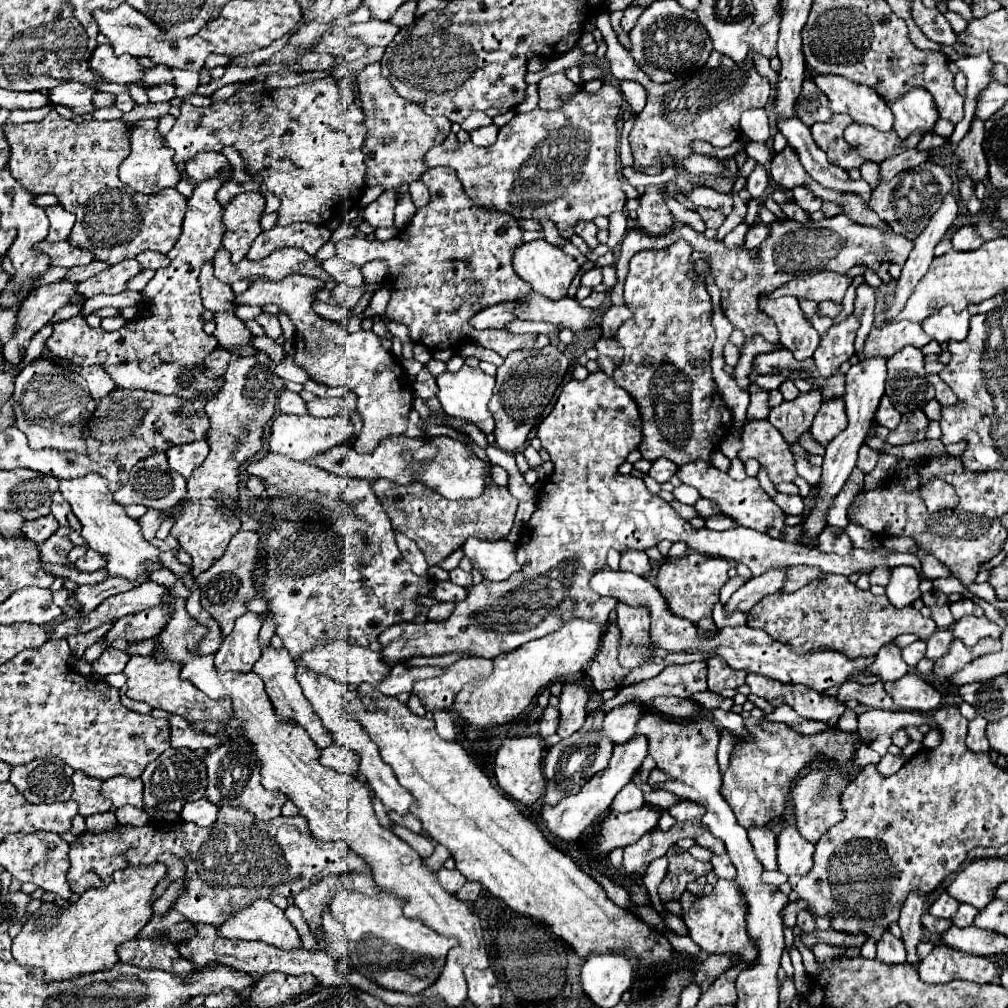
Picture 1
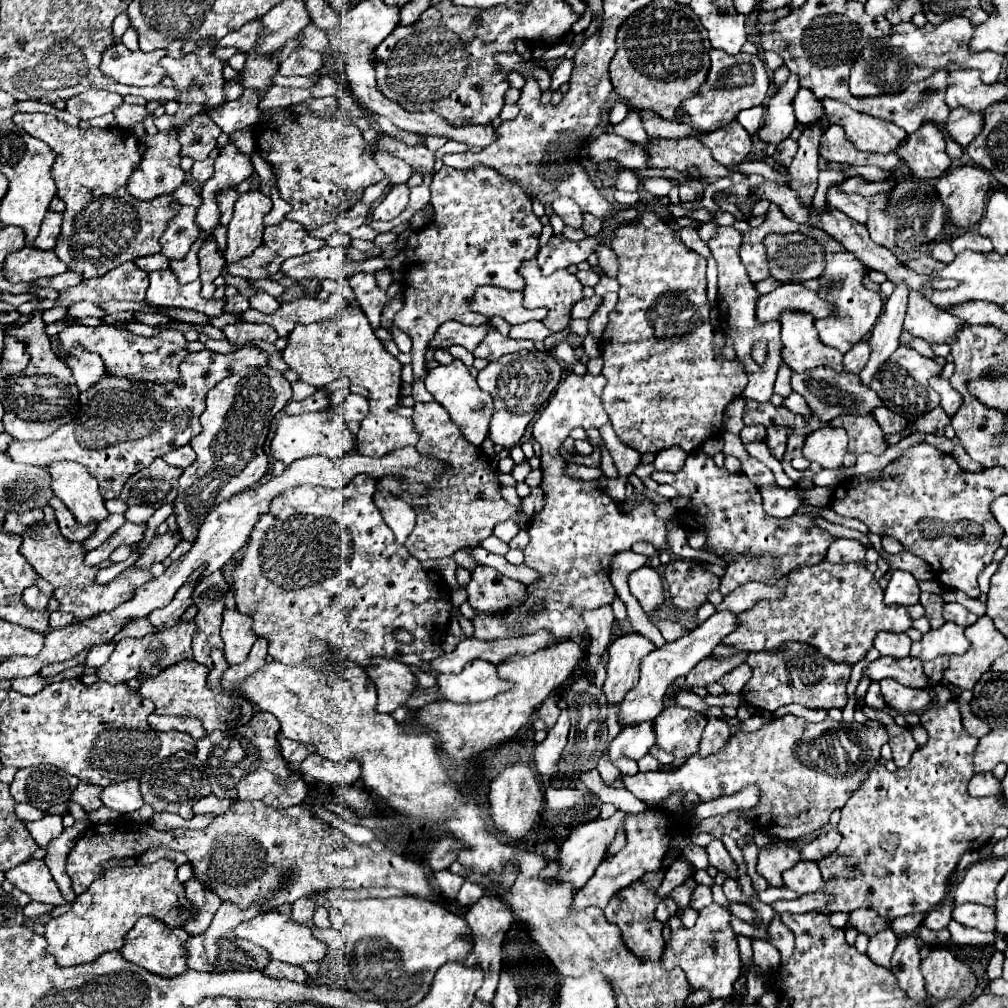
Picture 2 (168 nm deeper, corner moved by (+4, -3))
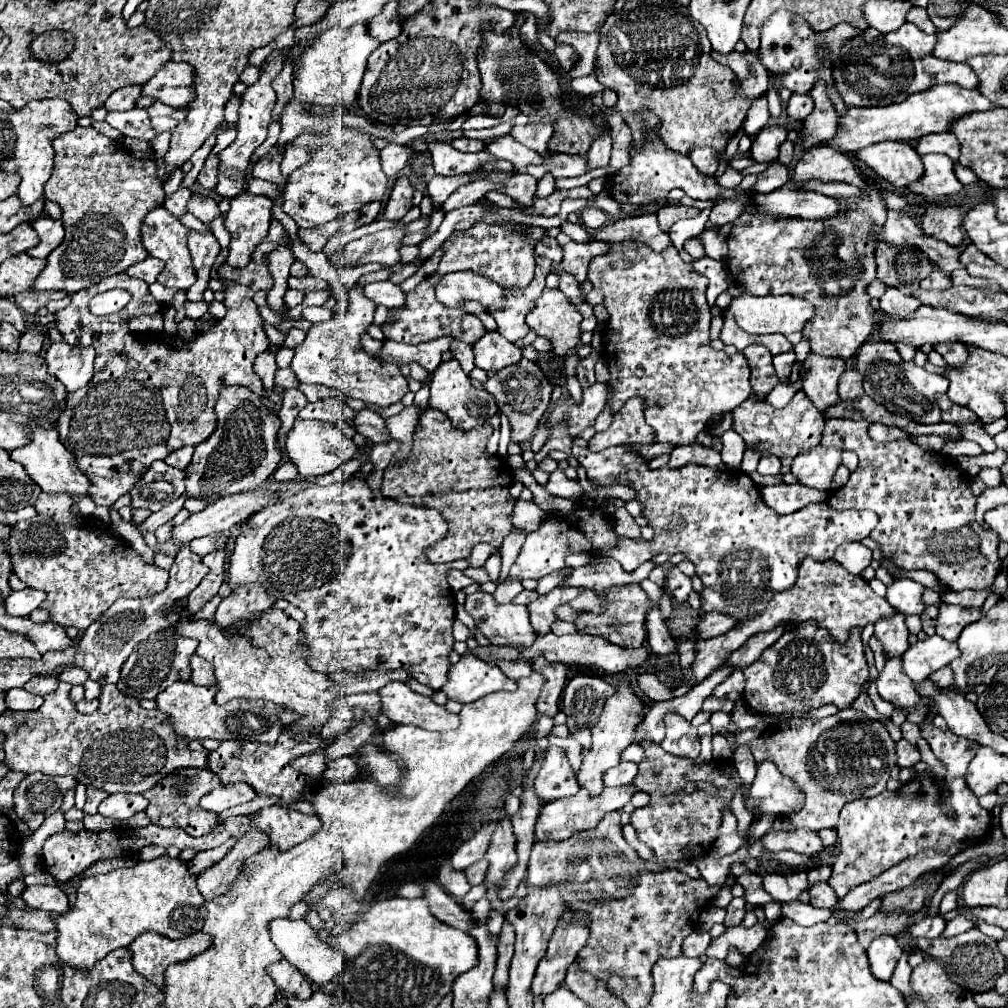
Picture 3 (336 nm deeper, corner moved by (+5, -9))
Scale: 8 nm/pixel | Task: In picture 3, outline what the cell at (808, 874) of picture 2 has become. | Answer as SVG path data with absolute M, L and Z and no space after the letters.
M813 883L807 887L807 893L811 897L811 905L813 907L827 907L827 909L835 909L837 903L837 895L835 891L827 885L827 883Z

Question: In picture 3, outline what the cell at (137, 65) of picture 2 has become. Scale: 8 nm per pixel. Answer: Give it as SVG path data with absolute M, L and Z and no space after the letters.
M167 61L167 65L163 65L163 69L159 69L159 73L155 73L155 77L151 77L151 81L143 83L143 95L153 97L161 103L167 103L171 107L183 107L191 101L193 91L193 67L189 63L175 63L175 61Z

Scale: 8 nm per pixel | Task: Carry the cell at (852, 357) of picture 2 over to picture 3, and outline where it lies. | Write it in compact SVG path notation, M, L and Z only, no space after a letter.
M851 365L839 379L839 397L841 399L857 399L863 395L863 375Z

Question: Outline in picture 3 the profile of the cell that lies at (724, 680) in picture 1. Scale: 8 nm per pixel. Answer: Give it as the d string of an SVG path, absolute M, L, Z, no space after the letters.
M733 671L725 681L721 681L715 689L713 695L719 699L729 699L729 701L739 701L743 697L745 689L745 677L741 671Z

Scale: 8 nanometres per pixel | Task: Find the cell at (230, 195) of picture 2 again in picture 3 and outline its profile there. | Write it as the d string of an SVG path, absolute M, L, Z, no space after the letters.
M193 195L191 201L187 203L187 209L189 209L189 213L193 213L203 223L211 223L215 217L221 215L217 201L211 197L203 197L203 195Z

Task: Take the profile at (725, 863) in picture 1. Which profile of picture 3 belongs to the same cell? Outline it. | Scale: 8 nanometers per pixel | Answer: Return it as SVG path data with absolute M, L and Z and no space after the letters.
M733 897L733 901L727 905L727 917L725 917L725 927L741 925L745 917L745 899L743 897Z

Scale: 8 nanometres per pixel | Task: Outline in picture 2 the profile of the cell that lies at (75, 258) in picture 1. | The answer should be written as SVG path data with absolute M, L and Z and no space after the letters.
M24 247L4 261L4 277L10 283L32 283L38 277L52 277L66 271L64 263L54 251L40 251L36 247Z

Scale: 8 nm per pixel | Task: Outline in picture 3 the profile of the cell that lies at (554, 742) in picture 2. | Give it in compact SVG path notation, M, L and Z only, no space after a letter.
M551 745L543 755L543 765L535 777L535 793L547 803L563 797L571 797L579 791L579 783L569 765L567 753L561 747Z

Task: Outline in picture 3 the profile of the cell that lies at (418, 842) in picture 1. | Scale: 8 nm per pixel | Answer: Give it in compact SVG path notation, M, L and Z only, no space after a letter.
M487 825L483 827L477 835L473 835L471 839L467 839L459 849L455 849L455 853L451 853L449 857L449 863L453 869L467 869L469 865L473 865L475 861L481 861L489 843L491 843L491 833L493 833L495 825Z

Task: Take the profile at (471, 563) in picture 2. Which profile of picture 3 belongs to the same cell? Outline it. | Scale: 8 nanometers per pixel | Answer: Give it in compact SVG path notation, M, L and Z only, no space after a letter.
M479 543L472 549L470 557L467 559L469 567L481 568L486 560L498 551L497 548L489 545L488 543Z

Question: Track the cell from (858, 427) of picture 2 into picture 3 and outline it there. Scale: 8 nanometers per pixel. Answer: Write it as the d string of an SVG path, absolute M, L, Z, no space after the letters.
M825 419L825 431L821 443L825 447L837 445L841 449L853 451L859 457L859 469L855 469L843 489L829 495L827 503L833 509L871 509L879 515L877 527L871 531L871 539L881 545L885 557L889 557L899 569L925 569L931 571L945 587L953 591L983 591L987 589L995 575L999 573L999 535L985 531L975 521L977 497L971 493L969 477L965 477L951 457L925 451L917 443L903 439L891 443L877 443L867 433L867 421L851 419Z

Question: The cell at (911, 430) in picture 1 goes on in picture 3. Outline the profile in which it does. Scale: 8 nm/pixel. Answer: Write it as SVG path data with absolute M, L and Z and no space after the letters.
M975 421L975 423L963 423L963 425L957 425L959 433L963 433L963 439L971 439L971 441L977 441L985 453L989 451L995 451L995 443L993 443L993 437L985 431L985 425L981 421Z

